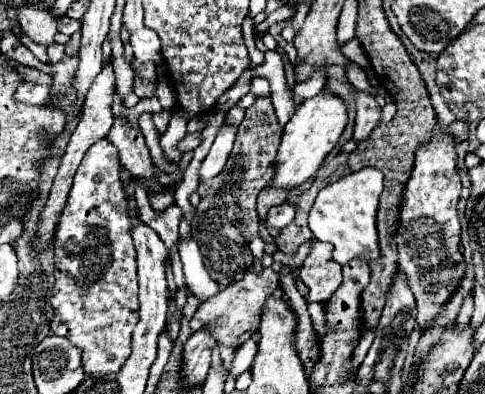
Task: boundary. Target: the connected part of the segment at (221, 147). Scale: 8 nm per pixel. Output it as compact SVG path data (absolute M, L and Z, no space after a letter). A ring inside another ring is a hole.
M230 124L220 126L220 132L216 134L216 140L214 140L208 156L202 162L200 180L210 180L216 174L220 174L220 170L224 170L224 162L228 160L228 154L232 152L236 134L238 134L238 126L230 126Z

